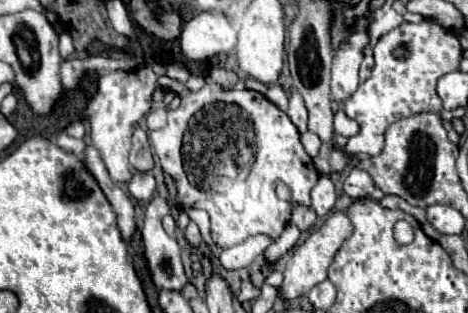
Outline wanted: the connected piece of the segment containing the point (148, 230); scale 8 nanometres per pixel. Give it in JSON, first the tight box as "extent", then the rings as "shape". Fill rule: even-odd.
{"extent":[142,197,188,291],"shape":[[[154,197],[148,203],[142,227],[142,245],[148,271],[156,289],[180,291],[188,279],[184,275],[178,243],[162,229],[162,217],[168,213],[170,205],[166,203],[166,199]]]}

